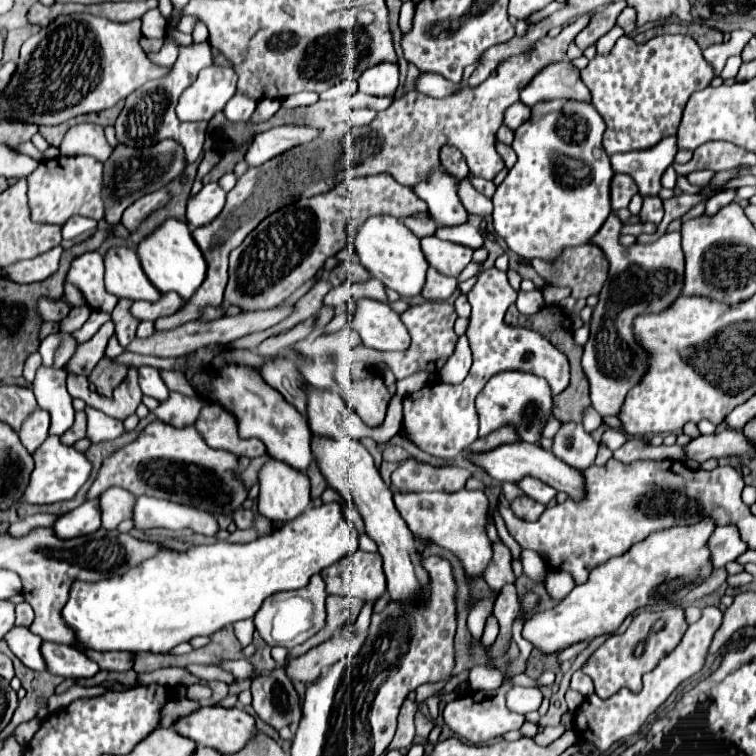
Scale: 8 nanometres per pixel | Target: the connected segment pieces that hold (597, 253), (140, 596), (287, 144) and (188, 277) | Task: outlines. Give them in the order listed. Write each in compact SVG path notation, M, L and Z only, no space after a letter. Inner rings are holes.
M597 245L567 251L567 259L559 259L559 263L539 263L539 259L533 259L531 265L545 283L569 287L573 299L599 295L609 273L609 261Z
M323 503L321 507L311 507L305 511L301 519L295 519L295 523L287 523L279 531L245 545L217 541L213 545L193 547L187 553L161 549L157 555L145 559L141 565L125 571L123 575L113 575L97 583L75 581L69 601L63 607L63 621L75 635L75 643L71 647L79 651L169 653L179 643L191 641L197 635L213 635L235 621L251 619L267 597L279 591L305 587L315 573L339 563L355 549L359 549L359 533L345 519L341 505Z
M283 125L283 127L275 127L271 131L259 133L255 137L255 143L251 143L251 147L245 153L245 161L253 167L293 149L299 145L307 145L311 141L315 141L319 137L317 129L305 127L305 125Z
M167 219L153 235L149 235L137 247L137 255L139 255L145 275L157 289L161 293L175 291L183 301L189 301L195 295L195 291L199 289L199 285L203 283L205 273L207 273L205 257L203 257L201 249L197 247L195 239L191 237L187 223L177 221L177 219Z

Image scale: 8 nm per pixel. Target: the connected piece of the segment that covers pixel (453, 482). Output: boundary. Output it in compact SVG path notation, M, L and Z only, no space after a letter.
M407 459L393 473L393 487L401 493L423 493L443 491L455 493L465 487L471 473L463 467L433 467L429 463Z

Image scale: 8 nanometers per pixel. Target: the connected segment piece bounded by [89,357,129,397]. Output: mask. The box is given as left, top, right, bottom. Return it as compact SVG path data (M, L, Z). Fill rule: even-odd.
M103 357L103 359L99 361L99 367L95 367L95 369L91 371L89 381L95 383L99 395L111 397L111 395L113 395L113 389L119 387L119 383L127 377L127 371L129 371L127 365L119 365L119 363L115 363L113 359Z

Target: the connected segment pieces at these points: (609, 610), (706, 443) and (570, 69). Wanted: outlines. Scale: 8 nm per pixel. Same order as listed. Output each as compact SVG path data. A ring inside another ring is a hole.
M701 519L699 523L689 525L689 527L671 527L655 535L649 535L643 543L637 543L635 547L631 547L627 555L609 559L607 563L595 567L595 571L591 571L589 575L589 581L583 585L577 585L563 601L559 601L555 609L537 611L533 617L529 617L523 627L523 637L529 639L537 649L545 653L553 653L553 651L561 651L569 647L571 643L587 641L587 639L617 631L619 625L625 621L625 617L637 609L657 605L659 601L661 605L681 601L693 587L697 587L713 571L709 563L709 555L707 555L707 539L711 537L713 529L715 529L715 523L711 523L711 519Z
M723 431L715 435L701 435L693 441L689 441L685 447L685 455L681 461L697 461L703 463L707 459L717 459L723 455L737 455L743 457L751 449L745 435L739 431Z
M582 56L572 60L575 67L569 61L553 63L553 67L545 67L521 91L521 101L529 107L533 107L535 103L553 101L553 99L591 103L591 93L579 75L579 70L585 68L588 62L589 60Z

